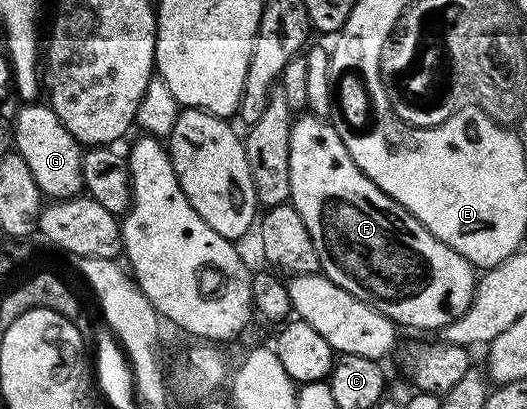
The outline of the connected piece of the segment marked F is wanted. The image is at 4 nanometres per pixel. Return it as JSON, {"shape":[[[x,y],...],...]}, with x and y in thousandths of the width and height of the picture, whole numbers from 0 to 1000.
{"shape":[[[569,281],[556,293],[550,467],[550,499],[573,526],[573,545],[581,545],[581,565],[588,565],[588,584],[596,584],[596,604],[603,604],[613,675],[750,785],[753,797],[835,809],[892,751],[903,716],[905,660],[691,425],[679,399],[664,389],[664,369],[657,369],[657,350],[649,350],[641,320],[634,320],[628,293],[590,281]]]}

